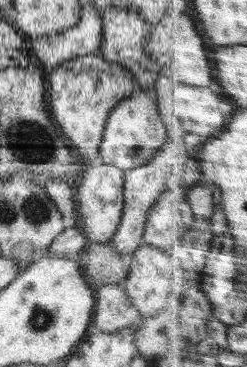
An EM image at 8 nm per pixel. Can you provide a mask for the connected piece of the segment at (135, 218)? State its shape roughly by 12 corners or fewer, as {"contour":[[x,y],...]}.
{"contour":[[185,128],[148,164],[123,171],[123,209],[110,242],[143,243],[148,211],[170,187],[196,181],[198,142]]}

